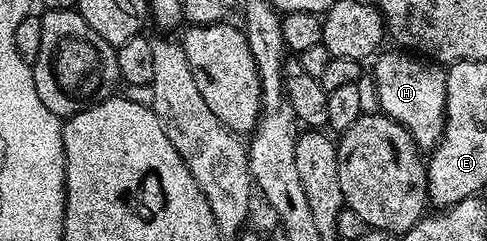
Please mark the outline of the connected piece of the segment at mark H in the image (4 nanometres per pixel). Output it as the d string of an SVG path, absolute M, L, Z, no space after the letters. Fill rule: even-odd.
M382 51L372 61L374 64L371 79L377 91L378 109L399 126L406 128L418 149L432 149L440 140L441 131L445 129L446 69L436 62L418 58L408 51L393 51L397 52Z

